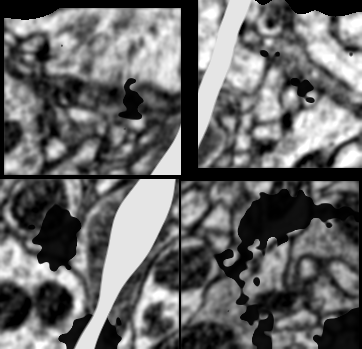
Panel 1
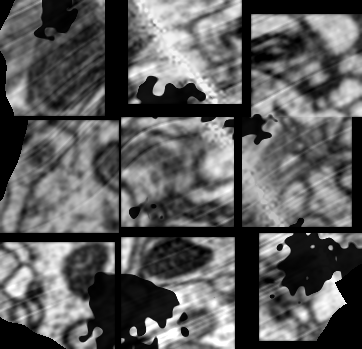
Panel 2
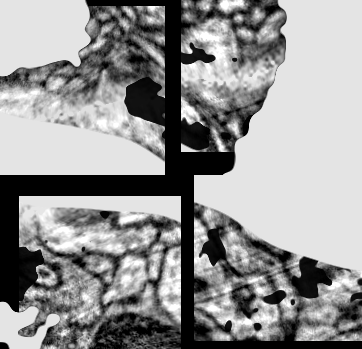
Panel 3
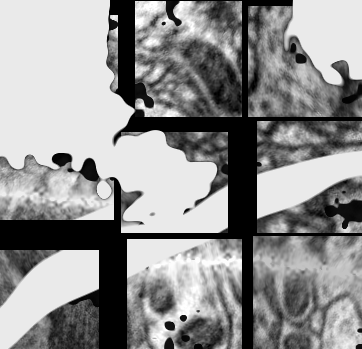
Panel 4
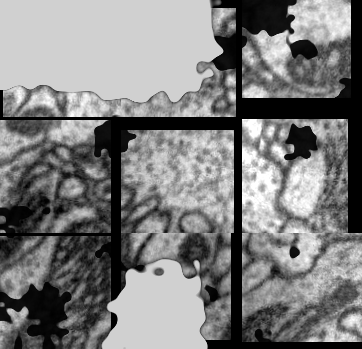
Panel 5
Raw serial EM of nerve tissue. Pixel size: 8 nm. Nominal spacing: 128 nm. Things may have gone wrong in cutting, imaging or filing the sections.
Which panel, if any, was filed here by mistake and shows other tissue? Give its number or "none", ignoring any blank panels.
none

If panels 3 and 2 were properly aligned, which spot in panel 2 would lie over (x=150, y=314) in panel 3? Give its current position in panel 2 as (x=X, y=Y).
(x=135, y=56)

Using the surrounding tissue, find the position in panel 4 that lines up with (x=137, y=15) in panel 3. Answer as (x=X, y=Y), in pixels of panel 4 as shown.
(x=254, y=64)

